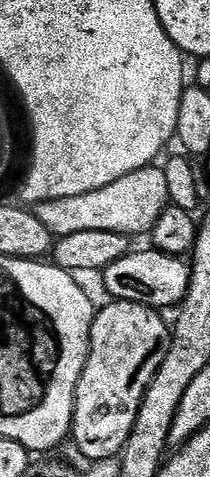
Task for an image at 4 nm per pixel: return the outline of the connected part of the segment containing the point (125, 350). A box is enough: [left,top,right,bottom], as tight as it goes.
[70,300,170,461]

